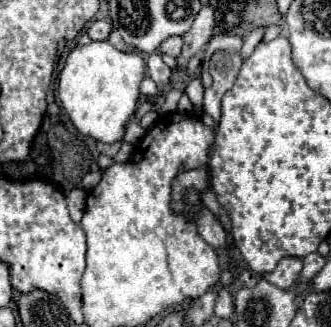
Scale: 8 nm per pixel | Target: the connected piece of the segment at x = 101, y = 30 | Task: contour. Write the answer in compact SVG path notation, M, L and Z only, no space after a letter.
M95 20L89 26L87 34L91 36L91 40L107 40L109 34L111 34L111 24L107 20Z

